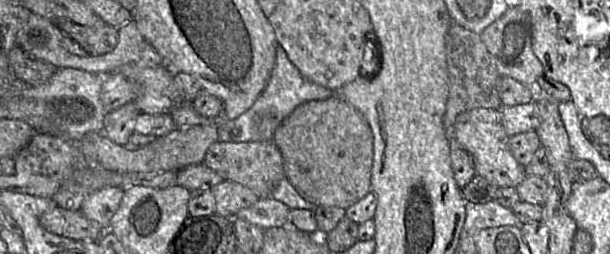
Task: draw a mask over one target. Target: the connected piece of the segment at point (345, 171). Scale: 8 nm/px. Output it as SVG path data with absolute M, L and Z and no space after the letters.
M343 97L300 104L279 124L273 141L282 154L285 178L306 201L346 210L371 191L372 130Z

